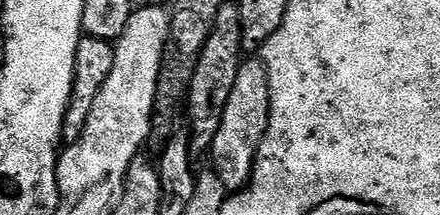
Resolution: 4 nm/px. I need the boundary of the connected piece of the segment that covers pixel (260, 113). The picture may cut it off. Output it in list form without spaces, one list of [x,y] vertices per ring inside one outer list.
[[[252,56],[241,61],[238,76],[234,79],[234,88],[230,91],[230,100],[226,112],[222,112],[222,128],[214,136],[210,151],[211,169],[216,171],[218,180],[222,180],[225,191],[239,192],[252,180],[252,170],[256,167],[256,154],[264,139],[270,116],[270,88],[263,61]]]

